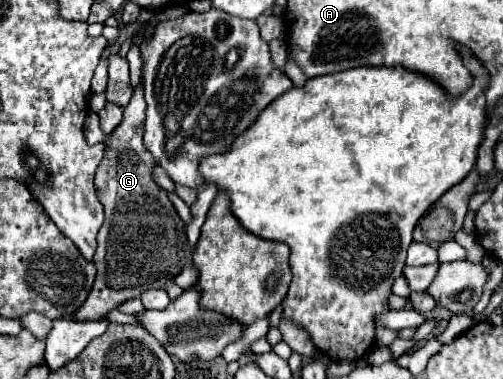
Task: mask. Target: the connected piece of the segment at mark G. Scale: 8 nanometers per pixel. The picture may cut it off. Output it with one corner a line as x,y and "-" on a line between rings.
135,90
131,102
123,110
121,124
105,140
107,154
95,174
95,190
105,206
105,222
99,230
97,252
93,258
97,268
95,284
85,304
75,314
75,320
79,322
101,320
121,302
139,298
151,288
163,288
187,264
191,264
191,246
187,244
185,222
167,200
167,192
161,190
151,176
155,160
143,146
143,126
143,92

